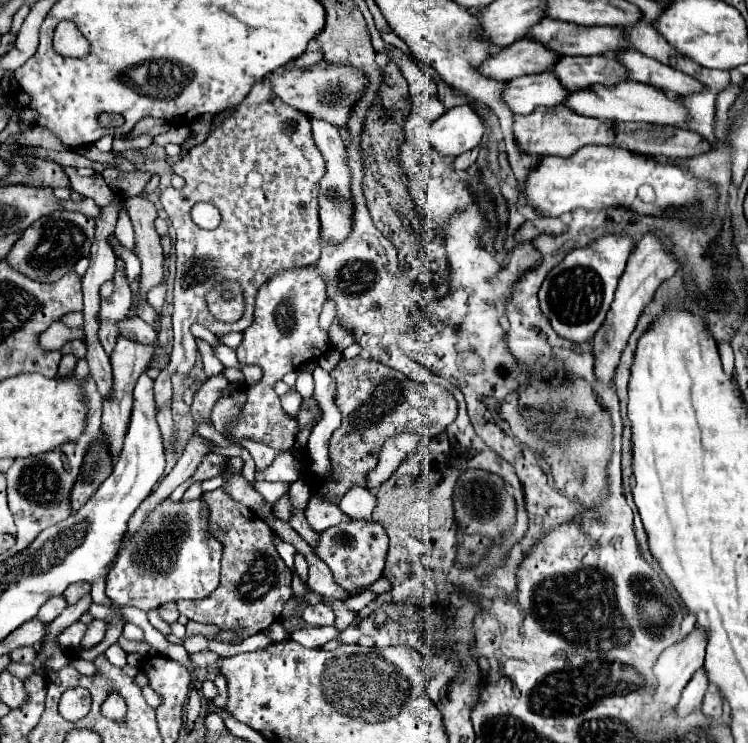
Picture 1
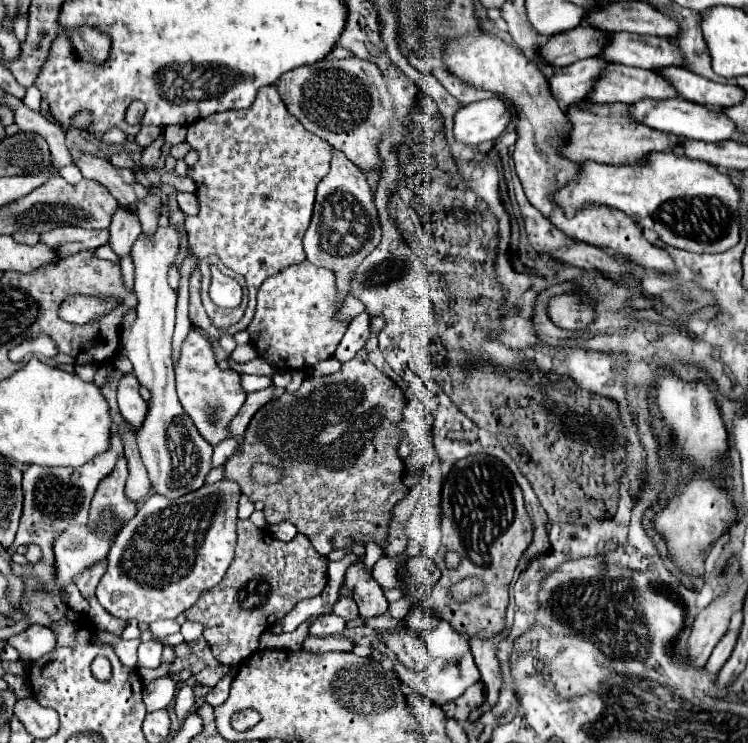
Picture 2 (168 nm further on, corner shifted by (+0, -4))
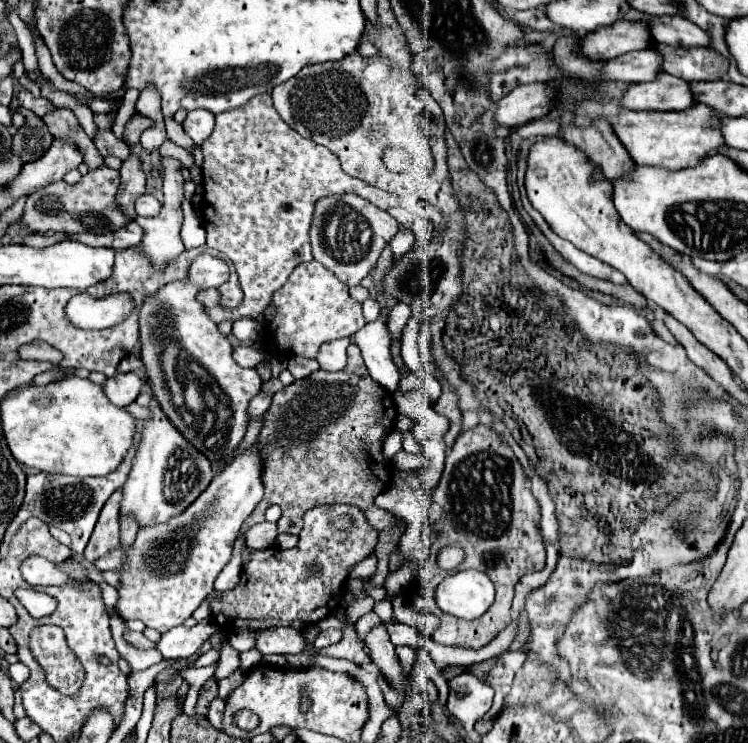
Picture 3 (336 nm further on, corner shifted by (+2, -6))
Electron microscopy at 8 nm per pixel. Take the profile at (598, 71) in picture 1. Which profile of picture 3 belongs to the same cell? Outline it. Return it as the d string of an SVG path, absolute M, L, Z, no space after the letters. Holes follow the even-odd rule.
M660 73L654 81L632 83L620 97L622 109L660 109L660 111L684 111L694 105L694 97L684 79Z

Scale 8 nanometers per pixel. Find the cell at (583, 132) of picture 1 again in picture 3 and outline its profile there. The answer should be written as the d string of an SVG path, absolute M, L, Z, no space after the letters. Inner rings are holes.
M694 105L686 111L628 111L622 109L614 125L614 133L620 143L630 153L636 165L664 167L668 171L684 169L698 159L706 157L710 151L718 151L724 139L718 131L718 115L706 105Z

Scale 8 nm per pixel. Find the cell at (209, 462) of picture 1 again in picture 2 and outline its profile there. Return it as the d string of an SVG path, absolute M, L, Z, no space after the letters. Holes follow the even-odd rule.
M360 349L354 359L344 363L342 371L326 377L306 377L296 393L282 393L278 399L260 407L244 433L242 451L224 463L224 477L238 481L252 503L262 501L266 505L264 515L270 525L290 521L324 557L352 545L366 547L370 541L384 551L392 507L408 493L408 487L402 483L404 463L396 453L398 441L402 439L396 425L402 421L404 405L402 389L368 361L366 349ZM254 463L276 465L282 469L282 479L272 485L256 483L250 477L250 467Z

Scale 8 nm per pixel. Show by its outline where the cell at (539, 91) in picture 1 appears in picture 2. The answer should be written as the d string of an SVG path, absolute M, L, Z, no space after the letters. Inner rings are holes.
M592 57L556 69L556 73L548 79L554 99L562 107L584 99L588 95L588 89L592 89L596 83L596 77L600 77L600 69L604 69L604 65L608 63L602 57Z

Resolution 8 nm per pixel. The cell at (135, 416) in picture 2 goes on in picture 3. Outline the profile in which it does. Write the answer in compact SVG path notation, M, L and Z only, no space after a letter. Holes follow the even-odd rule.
M116 373L114 377L110 377L104 385L104 393L108 395L108 399L118 405L118 407L126 407L130 403L136 401L140 389L142 389L142 379L136 373Z

